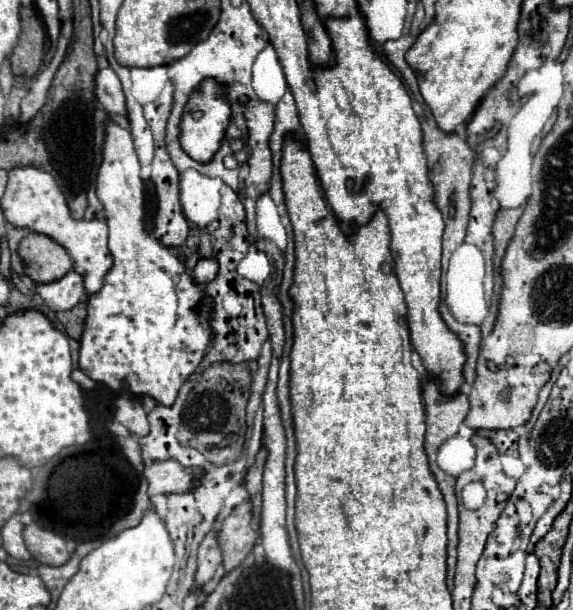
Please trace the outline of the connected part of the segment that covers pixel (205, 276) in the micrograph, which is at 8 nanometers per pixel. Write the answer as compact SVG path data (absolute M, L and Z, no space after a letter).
M201 259L195 267L195 281L197 283L207 283L213 281L219 273L219 263L217 259Z

